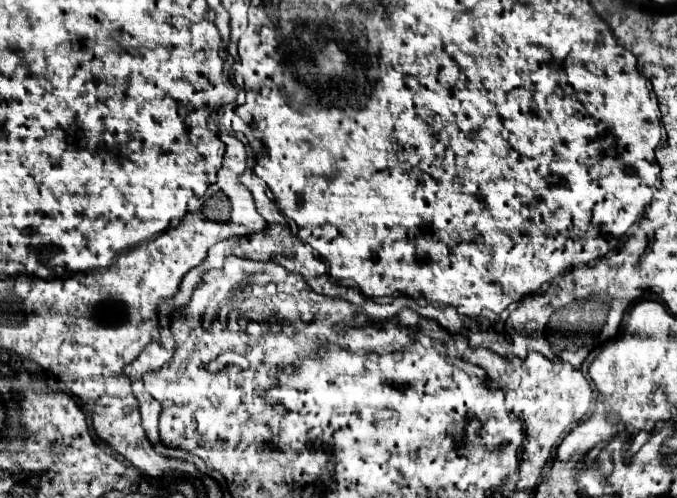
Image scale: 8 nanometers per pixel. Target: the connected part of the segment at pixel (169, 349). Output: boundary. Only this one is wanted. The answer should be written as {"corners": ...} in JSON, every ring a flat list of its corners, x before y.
{"corners":[[160,313,160,343,150,343,140,357,124,367,124,373,132,379,142,383,144,375,148,371,160,369,164,363,168,363,174,355,174,335,170,331,170,317,168,313]]}

